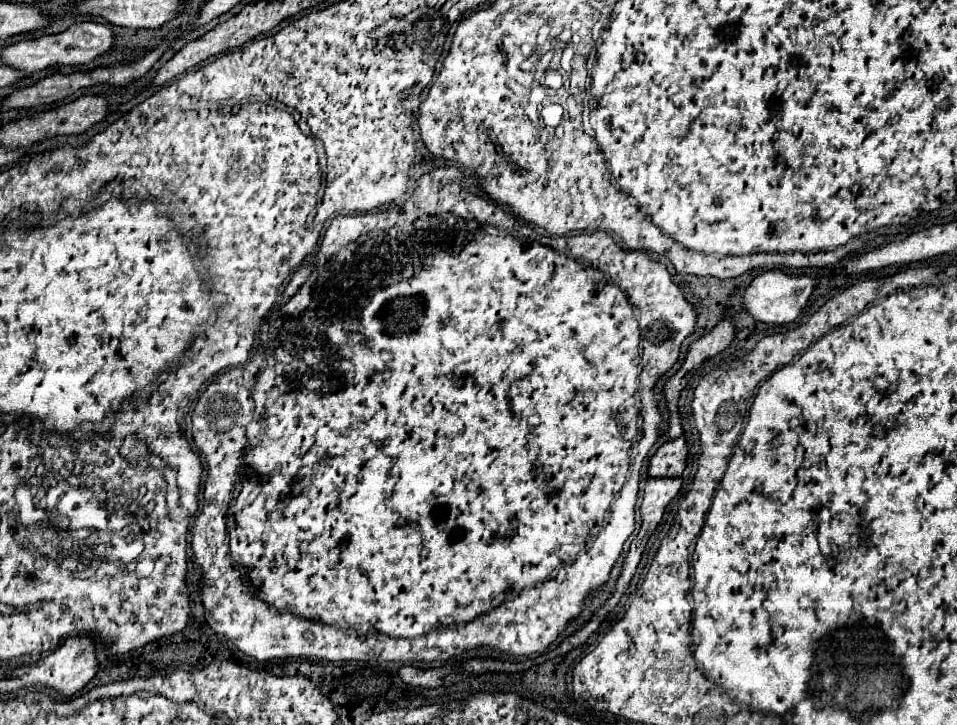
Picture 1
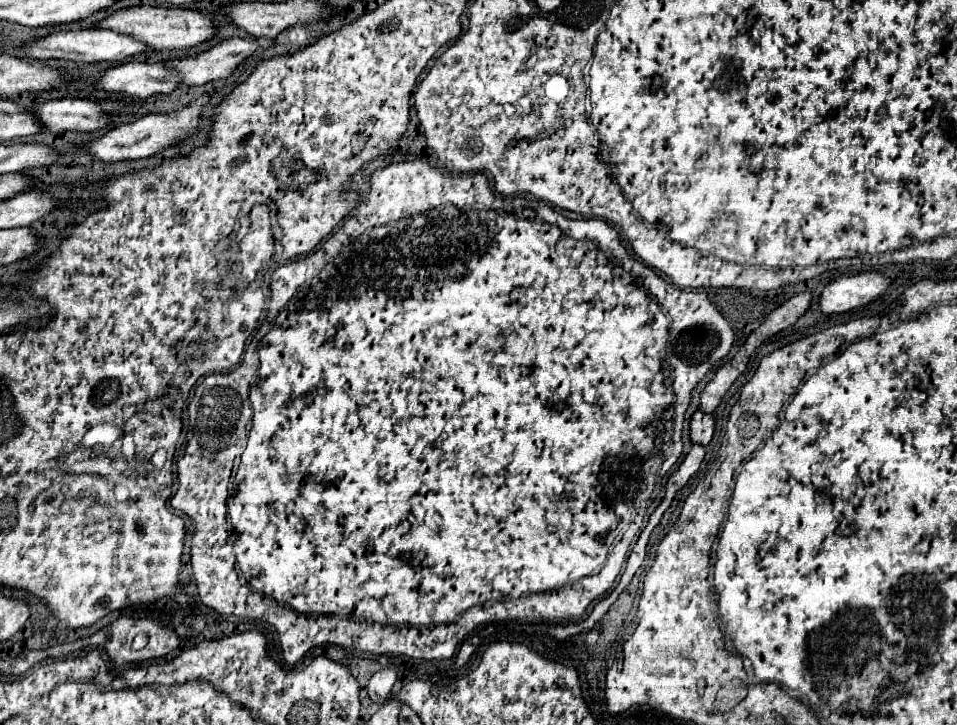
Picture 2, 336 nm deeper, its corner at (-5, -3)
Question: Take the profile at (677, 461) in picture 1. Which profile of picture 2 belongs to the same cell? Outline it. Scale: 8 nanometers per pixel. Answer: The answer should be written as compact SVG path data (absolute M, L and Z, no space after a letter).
M696 411L690 419L690 441L694 445L706 447L712 439L712 433L714 433L714 417L702 411Z

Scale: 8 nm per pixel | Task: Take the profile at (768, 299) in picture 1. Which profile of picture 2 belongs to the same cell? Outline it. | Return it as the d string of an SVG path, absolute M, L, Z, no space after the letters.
M878 273L846 275L824 287L818 305L822 313L844 313L880 297L886 287L888 279Z

